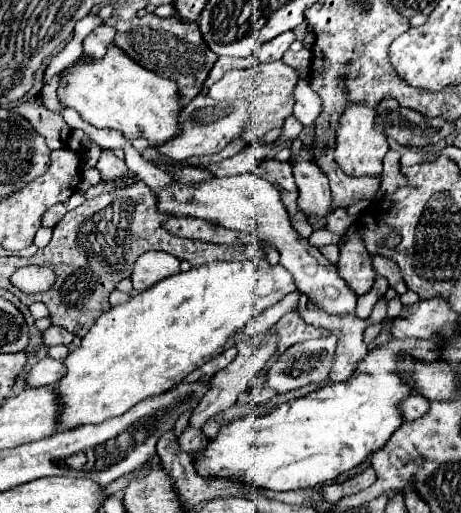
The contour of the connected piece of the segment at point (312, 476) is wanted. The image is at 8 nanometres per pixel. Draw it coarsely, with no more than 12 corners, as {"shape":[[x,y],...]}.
{"shape":[[396,351],[348,381],[224,425],[202,477],[272,491],[332,481],[404,421]]}

